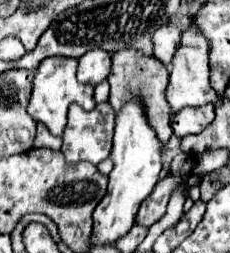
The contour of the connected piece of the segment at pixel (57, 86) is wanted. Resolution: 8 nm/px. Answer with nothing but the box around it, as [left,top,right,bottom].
[28,57,94,135]

